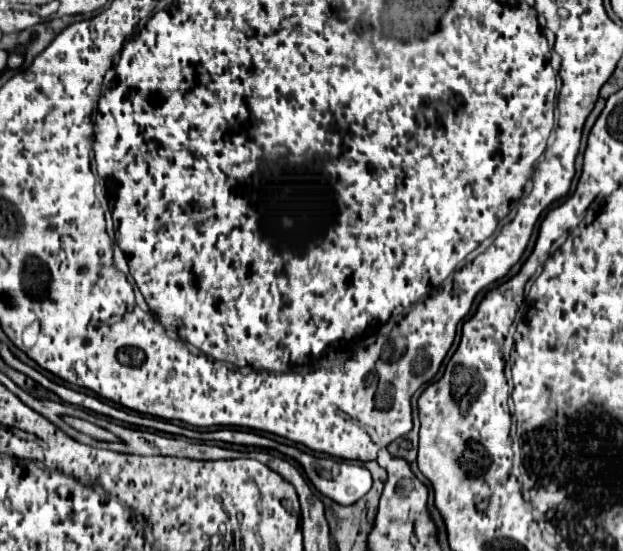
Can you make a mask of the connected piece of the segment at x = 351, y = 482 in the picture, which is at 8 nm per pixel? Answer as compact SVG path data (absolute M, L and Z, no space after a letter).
M278 446L286 456L294 456L306 470L312 484L334 502L348 506L368 494L372 488L372 476L362 464L336 460L336 458L314 458L308 452L290 446Z

